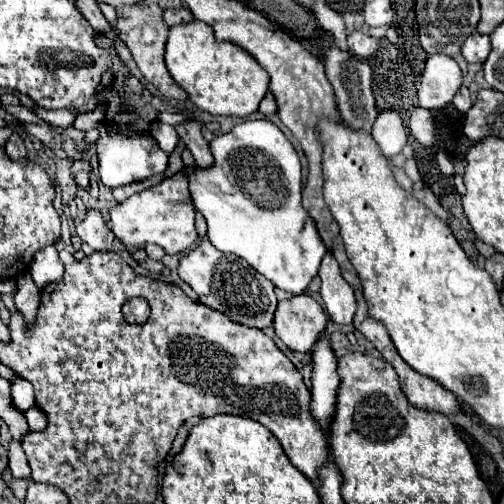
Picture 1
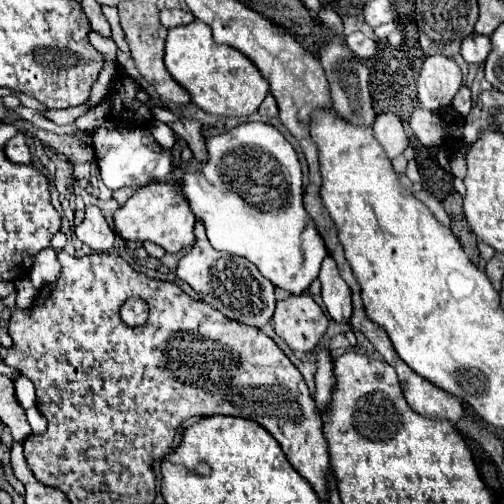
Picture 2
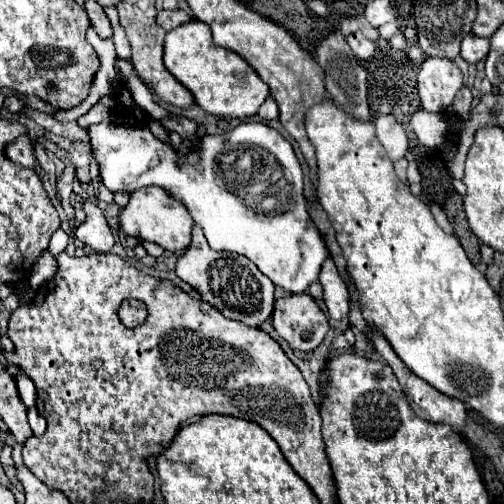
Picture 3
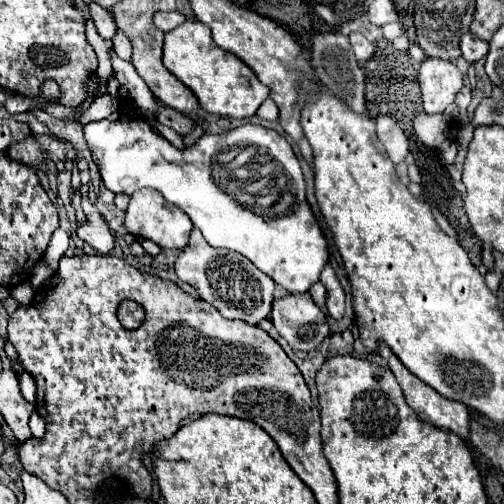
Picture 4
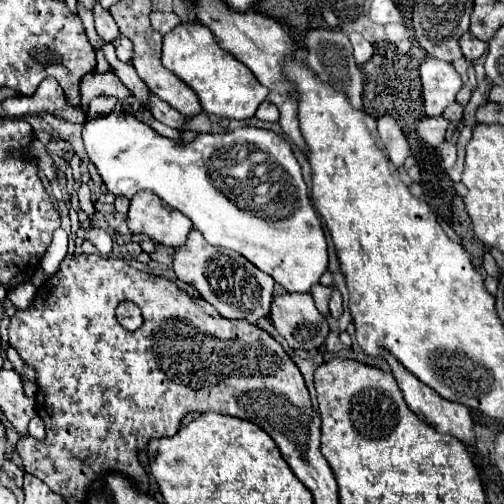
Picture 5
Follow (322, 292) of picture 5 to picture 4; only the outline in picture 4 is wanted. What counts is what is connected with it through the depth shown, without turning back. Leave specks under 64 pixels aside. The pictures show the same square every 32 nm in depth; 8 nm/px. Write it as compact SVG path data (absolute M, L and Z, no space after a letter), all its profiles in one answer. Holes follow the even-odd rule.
M316 282L316 284L310 286L308 292L310 292L310 296L314 298L314 302L326 312L326 288L324 288L320 282Z

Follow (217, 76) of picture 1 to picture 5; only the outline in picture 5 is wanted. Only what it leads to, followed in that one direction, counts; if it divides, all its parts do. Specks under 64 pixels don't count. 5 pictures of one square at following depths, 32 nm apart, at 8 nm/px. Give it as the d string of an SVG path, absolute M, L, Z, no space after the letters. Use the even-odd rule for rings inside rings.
M182 22L164 36L162 64L196 92L204 112L208 114L248 120L268 98L268 88L264 88L256 76L252 76L250 68L240 64L240 60L236 60L232 54L224 52L216 44L212 32L200 22Z

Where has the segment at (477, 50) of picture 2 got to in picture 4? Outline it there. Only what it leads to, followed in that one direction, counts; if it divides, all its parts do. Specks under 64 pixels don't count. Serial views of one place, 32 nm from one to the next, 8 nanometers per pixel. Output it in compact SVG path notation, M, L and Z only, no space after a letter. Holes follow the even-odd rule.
M464 34L460 40L460 48L462 48L462 58L468 60L470 64L478 62L480 58L484 58L488 54L488 42L476 38L474 34Z

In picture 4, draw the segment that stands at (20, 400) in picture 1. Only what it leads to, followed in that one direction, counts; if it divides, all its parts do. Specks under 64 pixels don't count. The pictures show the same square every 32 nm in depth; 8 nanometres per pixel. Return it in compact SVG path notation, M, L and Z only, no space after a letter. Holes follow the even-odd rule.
M22 372L22 374L18 376L18 382L20 382L20 392L22 392L24 400L30 402L30 404L34 404L34 398L36 398L36 386L34 386L32 376L26 376L26 372Z

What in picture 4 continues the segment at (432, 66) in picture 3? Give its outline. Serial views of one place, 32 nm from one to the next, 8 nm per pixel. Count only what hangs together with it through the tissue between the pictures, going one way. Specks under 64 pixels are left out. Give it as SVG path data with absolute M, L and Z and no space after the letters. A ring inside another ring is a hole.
M426 58L418 72L422 106L428 114L444 112L462 88L462 72L450 60Z

